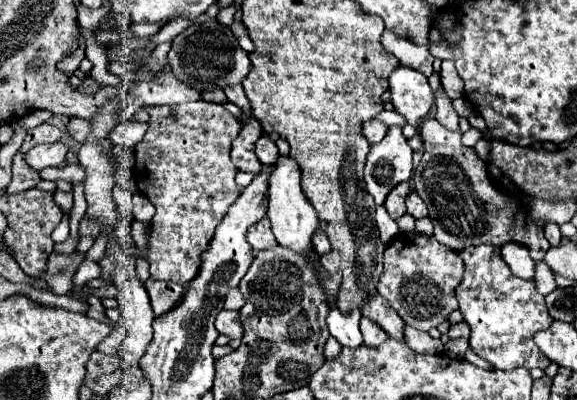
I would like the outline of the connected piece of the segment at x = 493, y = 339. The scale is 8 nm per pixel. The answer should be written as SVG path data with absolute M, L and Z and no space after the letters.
M486 243L478 247L460 249L458 255L464 261L464 275L456 287L456 299L460 303L460 313L470 325L470 349L486 359L494 369L546 369L550 359L540 353L532 335L546 329L554 319L550 317L544 297L536 291L534 281L516 277L510 267L502 261L500 249Z

